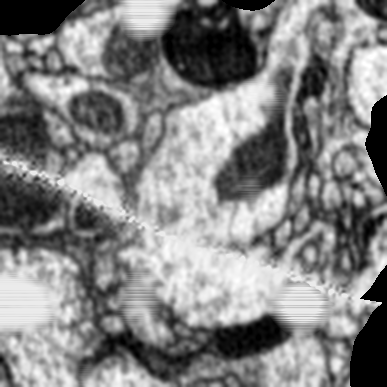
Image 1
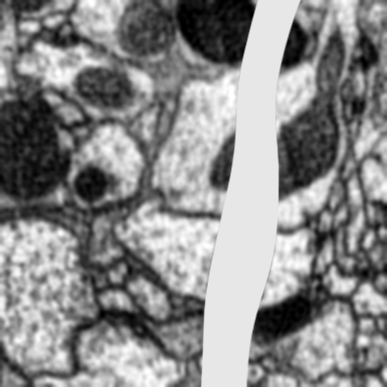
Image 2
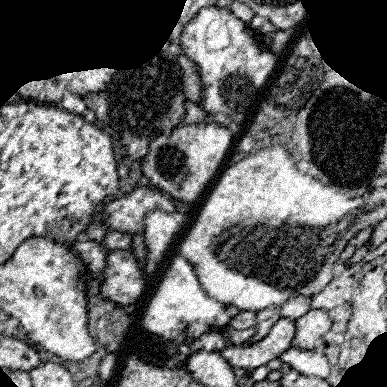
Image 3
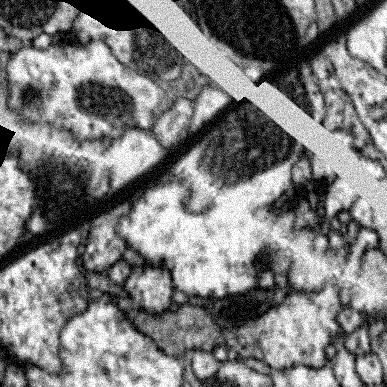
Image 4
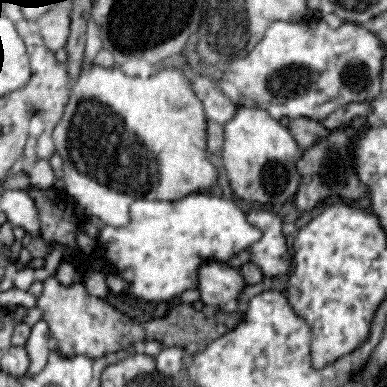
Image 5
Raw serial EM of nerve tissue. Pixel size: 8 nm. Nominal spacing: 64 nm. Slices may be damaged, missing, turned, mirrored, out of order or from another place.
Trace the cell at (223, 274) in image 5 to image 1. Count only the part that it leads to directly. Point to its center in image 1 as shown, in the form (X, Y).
(146, 325)

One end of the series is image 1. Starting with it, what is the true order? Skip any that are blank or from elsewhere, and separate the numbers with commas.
1, 2, 3, 4, 5

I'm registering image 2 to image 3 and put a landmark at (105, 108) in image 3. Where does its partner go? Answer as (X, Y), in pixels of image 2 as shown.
(13, 192)

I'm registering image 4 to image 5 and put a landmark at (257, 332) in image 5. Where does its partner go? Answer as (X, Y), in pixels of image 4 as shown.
(112, 331)

